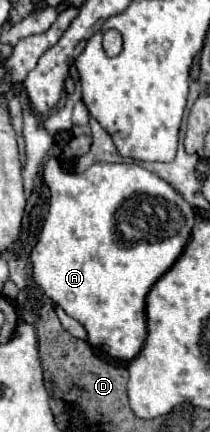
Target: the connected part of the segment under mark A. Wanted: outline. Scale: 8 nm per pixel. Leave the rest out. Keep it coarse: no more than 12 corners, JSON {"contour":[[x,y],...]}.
{"contour":[[138,163],[44,165],[38,287],[108,357],[194,211]]}

